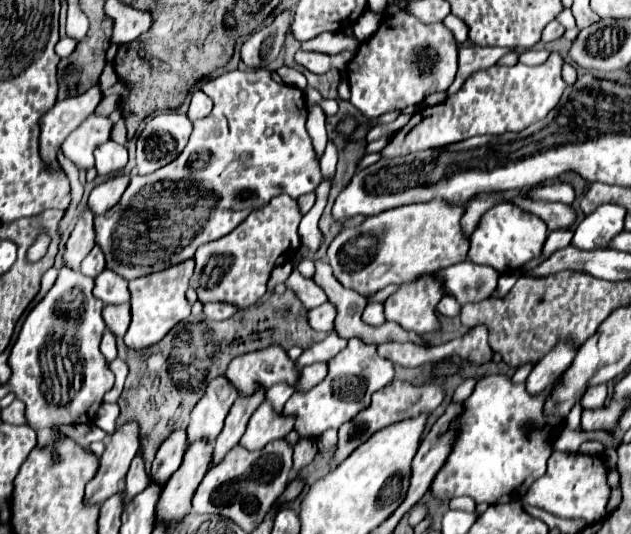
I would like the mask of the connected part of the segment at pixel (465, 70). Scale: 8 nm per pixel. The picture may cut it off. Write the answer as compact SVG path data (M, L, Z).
M461 47L459 49L459 71L457 77L453 81L453 85L447 89L447 97L451 97L453 93L459 91L459 87L463 85L463 81L479 69L487 69L491 65L495 65L505 53L509 51L517 51L517 49L501 49L501 47L489 47L489 49L481 49L481 47Z

